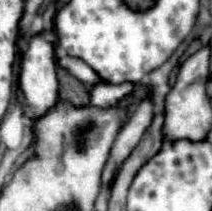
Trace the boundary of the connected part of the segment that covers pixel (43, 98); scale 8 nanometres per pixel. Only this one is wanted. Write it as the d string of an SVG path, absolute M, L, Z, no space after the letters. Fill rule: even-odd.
M33 35L27 51L23 53L19 87L23 91L25 115L31 121L41 119L53 103L59 103L57 95L57 63L53 45L41 35Z

